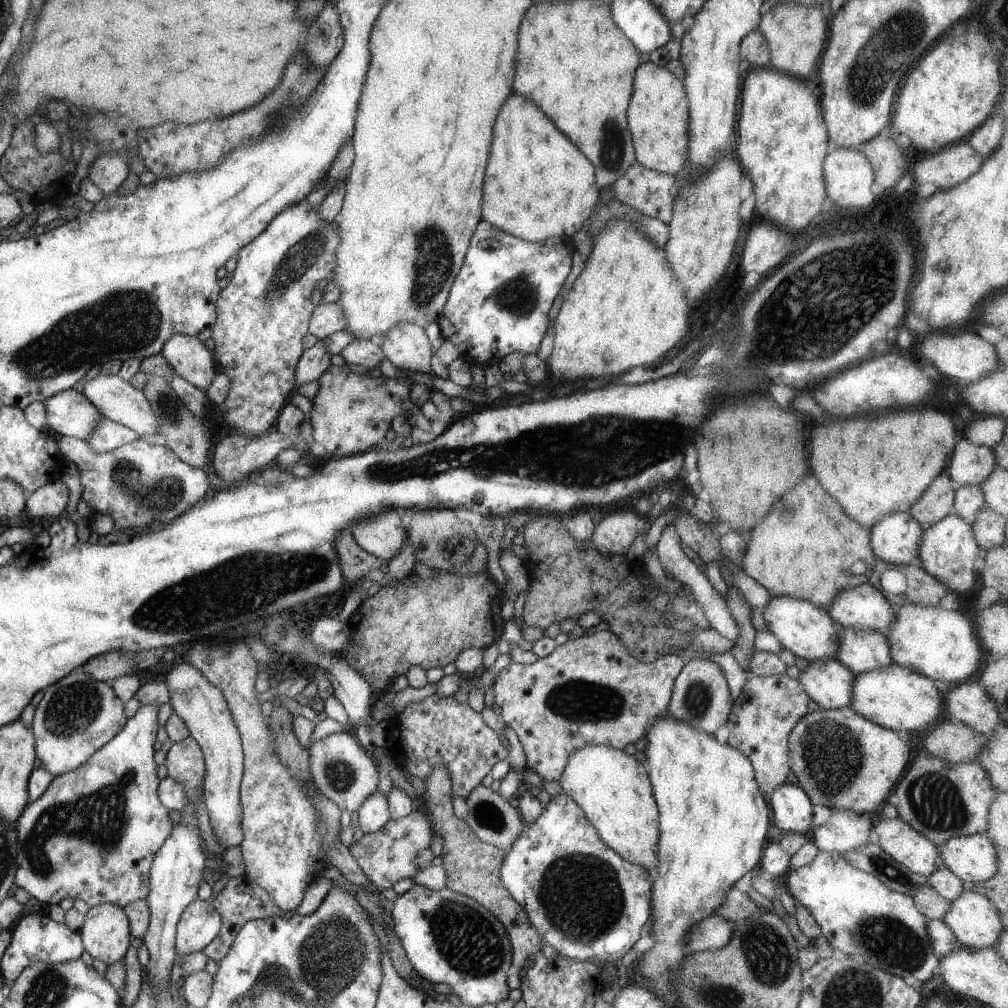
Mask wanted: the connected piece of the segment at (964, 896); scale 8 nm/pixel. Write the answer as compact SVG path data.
M965 890L954 900L950 902L950 912L944 916L944 923L948 926L954 937L960 945L970 950L982 950L982 948L996 948L1000 934L1004 932L1004 924L1000 918L1000 912L996 906L986 898L973 892L973 890Z

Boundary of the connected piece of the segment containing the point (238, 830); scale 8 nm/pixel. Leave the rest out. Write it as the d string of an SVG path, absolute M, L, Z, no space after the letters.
M176 664L164 678L170 692L170 706L186 724L189 737L201 744L205 754L205 789L203 801L210 815L210 825L216 840L222 842L225 850L241 846L245 832L242 829L243 807L241 804L241 783L244 781L245 754L242 736L233 714L229 710L228 700L222 692L200 670L190 664Z

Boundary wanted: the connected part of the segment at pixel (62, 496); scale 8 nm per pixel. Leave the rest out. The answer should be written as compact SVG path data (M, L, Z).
M58 479L56 482L48 482L41 489L28 494L24 515L31 520L44 518L45 516L58 518L67 510L69 496L69 490L62 480Z

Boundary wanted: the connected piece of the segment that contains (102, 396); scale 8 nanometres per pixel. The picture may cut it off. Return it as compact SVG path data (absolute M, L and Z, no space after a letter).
M98 374L92 381L86 383L83 394L104 414L110 421L120 423L134 430L141 436L158 434L158 415L154 414L145 392L137 390L132 383L112 374Z

